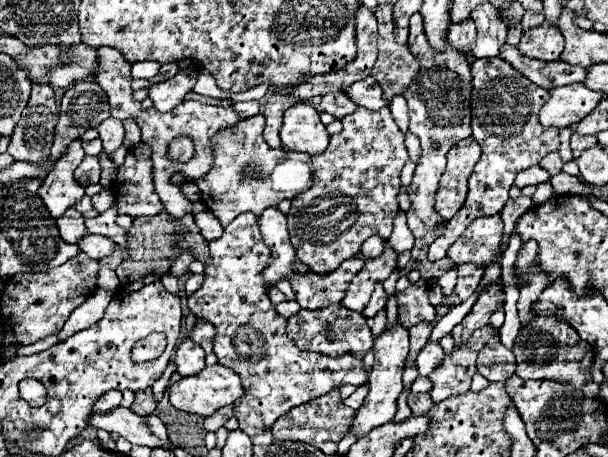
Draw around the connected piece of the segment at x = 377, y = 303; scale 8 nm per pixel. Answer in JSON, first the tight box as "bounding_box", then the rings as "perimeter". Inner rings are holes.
{"bounding_box":[362,283,388,317],"perimeter":[[[376,283],[374,293],[372,293],[372,299],[370,299],[370,303],[366,305],[366,309],[362,311],[362,315],[364,315],[364,317],[374,317],[380,309],[386,307],[386,301],[388,301],[388,295],[386,295],[382,283]]]}

